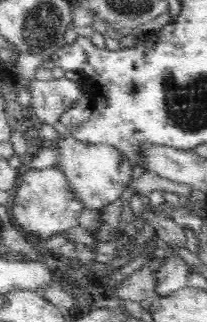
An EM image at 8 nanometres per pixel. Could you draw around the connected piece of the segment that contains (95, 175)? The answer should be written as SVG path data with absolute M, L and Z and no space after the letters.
M67 134L54 141L52 148L58 152L53 168L63 173L68 184L68 192L84 208L102 210L105 206L113 204L115 200L119 200L123 191L133 180L132 160L126 158L123 151L115 146L85 142Z

